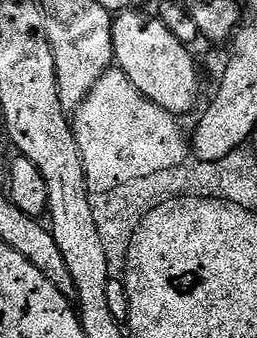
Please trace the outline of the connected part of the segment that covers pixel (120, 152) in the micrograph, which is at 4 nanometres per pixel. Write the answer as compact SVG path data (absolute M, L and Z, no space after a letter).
M111 67L92 87L92 91L80 103L78 108L73 110L72 124L76 143L80 147L80 159L84 163L84 175L86 185L93 193L108 193L114 188L123 187L134 179L144 179L148 175L154 175L156 171L168 171L173 173L174 169L187 164L186 156L189 158L192 153L191 146L182 138L182 129L178 126L179 118L173 113L158 108L156 103L147 99L124 75L124 71L117 67Z

